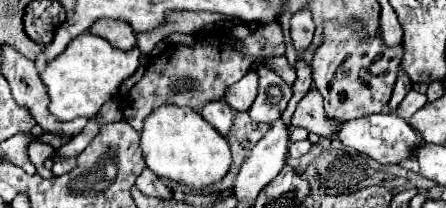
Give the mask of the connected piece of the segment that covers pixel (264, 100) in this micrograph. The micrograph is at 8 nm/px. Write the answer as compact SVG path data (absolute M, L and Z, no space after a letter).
M258 67L258 75L260 75L258 97L248 113L254 121L270 125L272 121L280 119L280 115L284 113L292 97L292 87L268 67Z

